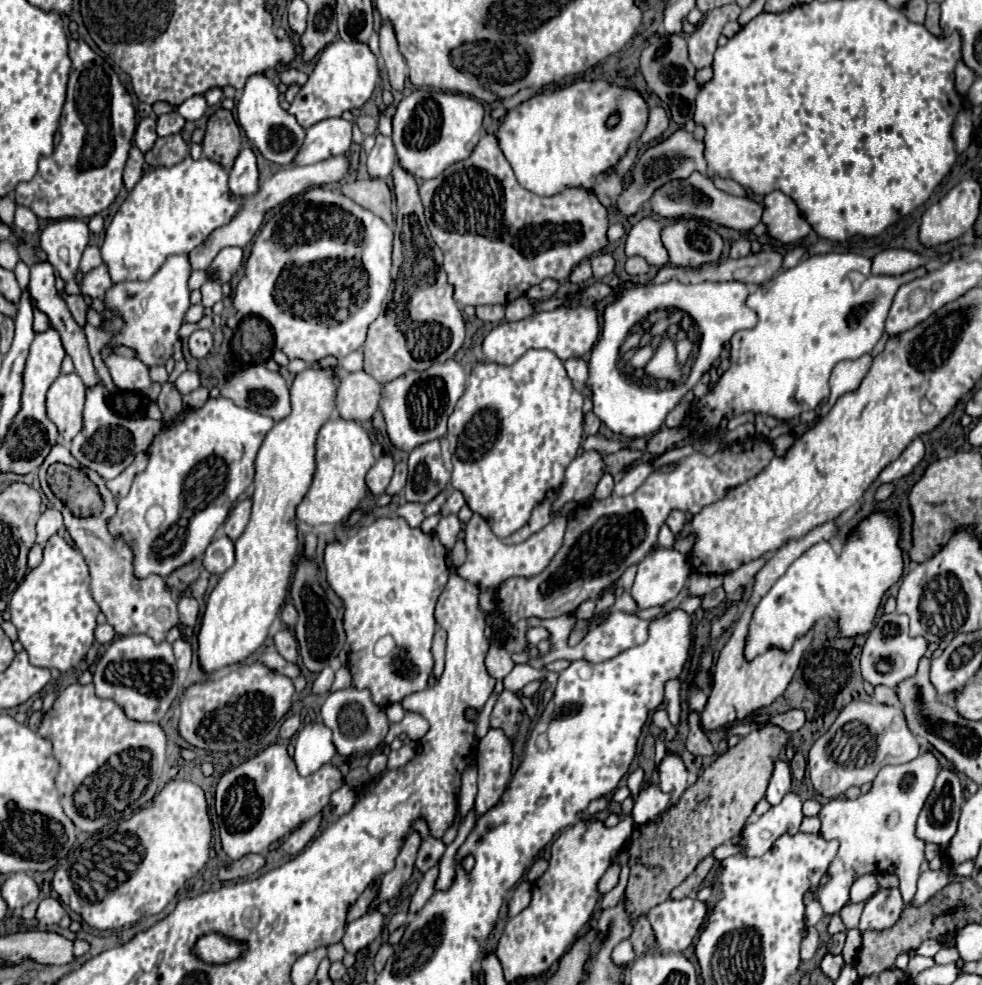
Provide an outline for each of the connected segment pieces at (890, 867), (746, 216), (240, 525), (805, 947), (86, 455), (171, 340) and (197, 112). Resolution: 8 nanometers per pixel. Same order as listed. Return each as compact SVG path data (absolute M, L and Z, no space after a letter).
M922 752L918 758L898 764L884 766L872 782L870 792L858 796L856 800L834 798L820 810L822 830L826 840L838 840L840 850L830 862L828 884L820 890L820 904L826 914L836 914L850 900L850 886L856 878L874 872L892 872L900 880L902 898L910 902L916 894L916 880L920 874L920 864L924 862L924 840L914 834L916 818L934 790L934 780L940 772L940 762L934 752Z
M694 172L688 180L674 180L672 184L664 184L664 188L660 188L660 192L656 192L656 196L652 196L652 200L648 204L662 218L700 216L700 218L708 218L712 222L724 224L738 232L754 228L762 220L762 214L764 214L764 204L754 202L752 198L730 196L730 194L714 188L710 178L706 178L698 172Z
M252 498L240 500L240 502L230 510L230 514L228 514L228 518L226 518L222 530L224 530L232 540L236 540L236 538L244 532L246 524L248 524L248 520L250 520L250 510L252 510Z
M808 928L804 942L802 942L802 948L800 948L800 956L812 958L816 954L816 948L818 948L818 932L816 932L816 928Z
M88 388L86 406L84 406L84 428L72 440L70 452L76 456L76 460L80 460L80 464L84 464L84 468L96 470L104 480L112 480L134 462L136 452L152 444L154 436L160 430L162 430L162 422L158 420L150 420L150 418L128 418L126 420L114 414L104 400L104 390Z
M170 256L164 266L148 282L118 282L106 290L104 306L118 316L118 332L102 348L102 356L114 354L118 346L132 348L146 366L164 366L172 354L174 344L180 340L178 330L184 324L184 316L190 308L188 290L190 264L186 256Z
M192 96L192 98L188 98L186 102L182 102L182 104L178 106L178 112L180 112L180 116L186 118L186 120L198 120L198 118L204 116L206 108L208 108L208 106L206 106L204 96Z

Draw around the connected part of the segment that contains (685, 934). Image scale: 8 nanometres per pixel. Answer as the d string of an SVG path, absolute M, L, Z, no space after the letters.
M666 900L648 912L658 954L684 952L700 934L710 906L702 900Z

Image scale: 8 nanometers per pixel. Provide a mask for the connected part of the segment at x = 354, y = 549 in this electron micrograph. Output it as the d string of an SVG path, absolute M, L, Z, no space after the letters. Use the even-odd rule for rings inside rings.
M396 516L396 518L378 518L374 524L362 526L356 534L352 534L346 544L340 544L340 542L328 544L328 546L326 546L326 552L324 552L324 564L326 564L326 576L328 576L328 582L330 582L332 590L342 598L342 602L344 602L344 606L346 606L346 612L344 612L344 630L346 630L346 642L348 642L348 646L350 646L348 668L350 668L354 686L356 686L356 688L368 688L370 694L372 694L372 700L376 700L376 704L380 704L380 706L386 706L388 702L390 702L390 704L402 702L406 696L424 690L424 688L428 686L428 678L430 678L432 668L434 668L434 658L432 658L432 650L430 650L430 648L432 648L434 630L436 630L434 608L436 608L436 600L438 600L440 592L444 590L444 584L448 582L450 572L452 572L452 560L450 560L450 556L448 556L448 550L446 550L446 548L442 546L442 542L438 540L438 536L436 536L436 534L426 534L426 532L422 532L422 528L410 528L408 522L406 522L404 518L400 518L400 516ZM382 636L392 636L394 648L392 648L386 656L376 656L376 654L374 654L374 646L376 646L376 642L378 642Z

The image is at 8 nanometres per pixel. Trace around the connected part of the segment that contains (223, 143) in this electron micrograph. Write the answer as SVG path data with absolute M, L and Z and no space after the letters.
M220 108L208 118L202 148L204 148L204 156L216 160L226 170L232 168L234 158L242 148L242 136L230 110Z

